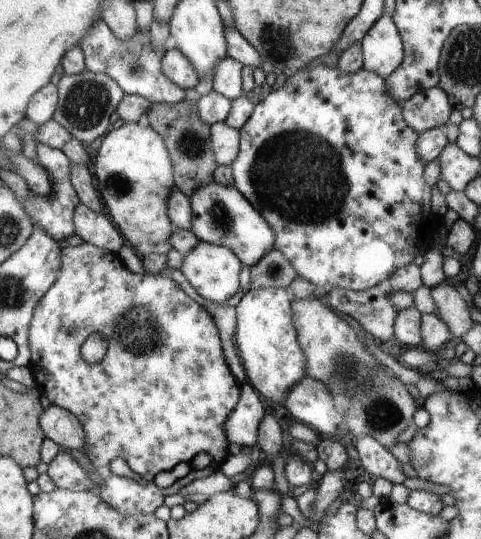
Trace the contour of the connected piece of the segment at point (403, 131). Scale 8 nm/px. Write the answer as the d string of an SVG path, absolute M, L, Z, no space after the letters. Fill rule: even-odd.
M318 64L311 69L293 72L290 77L281 78L271 89L265 90L256 103L251 117L240 129L240 144L237 159L231 164L235 186L263 214L265 221L276 230L275 249L279 250L298 275L308 279L316 289L316 295L323 299L331 288L344 290L366 290L383 279L391 277L400 267L409 265L419 253L431 245L431 189L423 179L426 161L419 153L420 134L405 121L403 105L390 96L386 79L373 70L358 69L344 72L339 66Z

